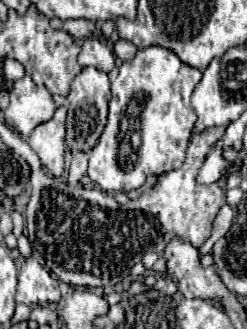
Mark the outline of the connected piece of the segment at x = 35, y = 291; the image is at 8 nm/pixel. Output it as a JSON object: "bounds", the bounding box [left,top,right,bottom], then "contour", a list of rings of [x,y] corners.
{"bounds":[16,259,60,305],"contour":[[[26,259],[18,277],[16,303],[32,305],[32,303],[58,303],[60,289],[58,281],[50,277],[50,273],[34,259]]]}

